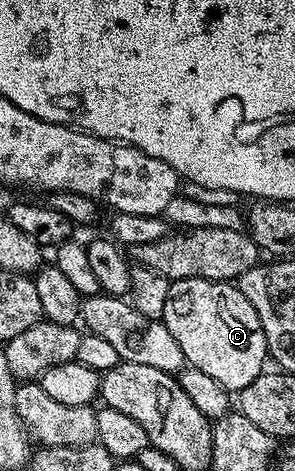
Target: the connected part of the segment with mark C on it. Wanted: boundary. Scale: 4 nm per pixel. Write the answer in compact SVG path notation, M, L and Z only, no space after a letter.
M196 277L172 281L161 319L165 327L169 327L173 339L177 339L181 351L185 351L188 366L197 371L205 371L205 375L217 379L217 383L221 383L221 387L225 387L228 391L249 387L253 379L257 379L265 372L266 365L263 364L268 364L269 361L265 331L261 327L261 319L257 319L257 311L253 311L253 303L245 299L238 284Z

